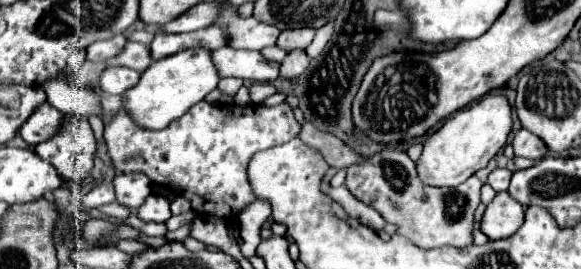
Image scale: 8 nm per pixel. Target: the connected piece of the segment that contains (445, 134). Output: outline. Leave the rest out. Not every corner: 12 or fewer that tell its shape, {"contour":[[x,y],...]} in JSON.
{"contour":[[506,96],[454,112],[424,142],[426,186],[456,188],[512,130]]}

